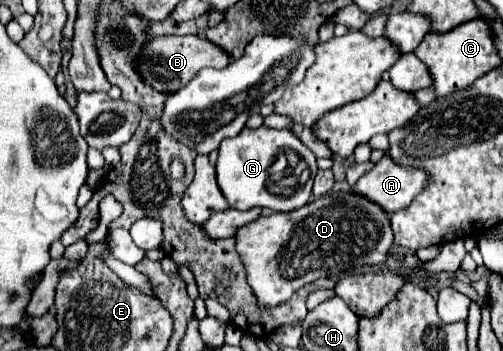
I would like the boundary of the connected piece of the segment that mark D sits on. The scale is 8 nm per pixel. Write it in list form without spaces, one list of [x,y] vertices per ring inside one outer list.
[[[331,193],[325,197],[319,197],[305,207],[291,211],[291,213],[273,213],[271,217],[259,217],[251,221],[249,225],[241,227],[235,233],[235,249],[245,265],[247,281],[259,301],[265,309],[277,307],[279,303],[287,301],[297,289],[303,285],[321,279],[321,277],[341,277],[347,269],[353,269],[357,265],[379,265],[385,261],[389,247],[393,245],[393,231],[387,213],[373,205],[371,201],[347,193]]]

